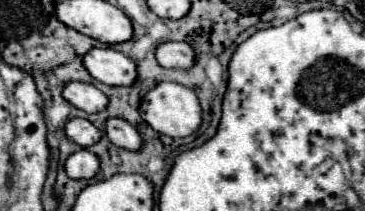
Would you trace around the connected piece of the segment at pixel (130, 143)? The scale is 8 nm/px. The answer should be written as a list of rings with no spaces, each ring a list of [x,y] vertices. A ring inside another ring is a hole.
[[[116,117],[108,119],[106,135],[110,137],[110,141],[116,147],[122,147],[122,149],[128,149],[128,151],[138,151],[144,145],[144,141],[142,141],[140,133],[136,131],[136,127],[132,127],[124,119],[116,119]]]

